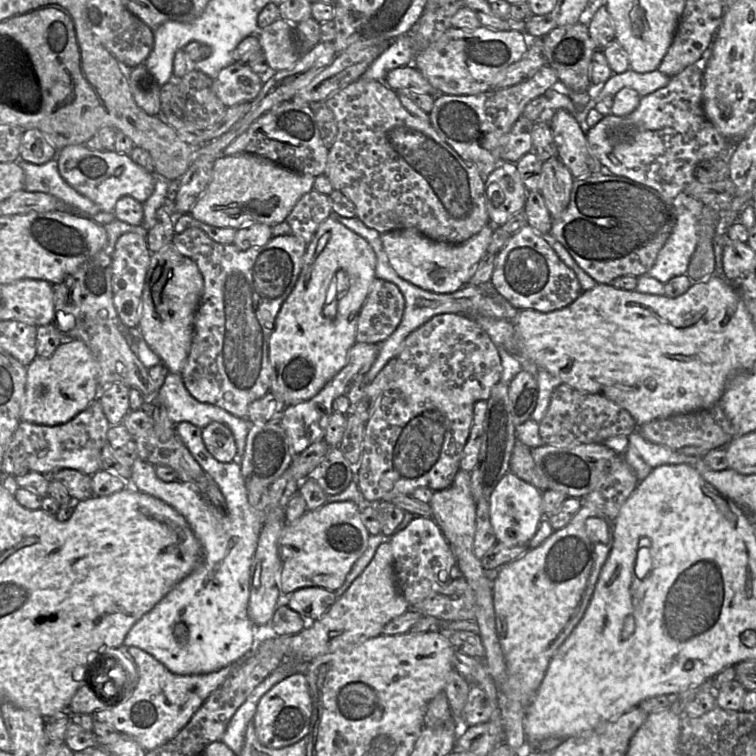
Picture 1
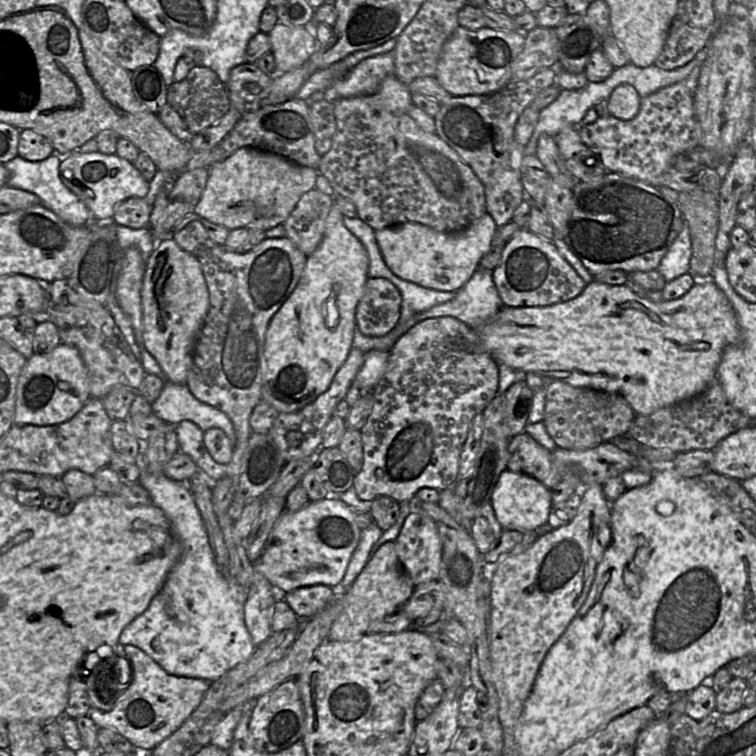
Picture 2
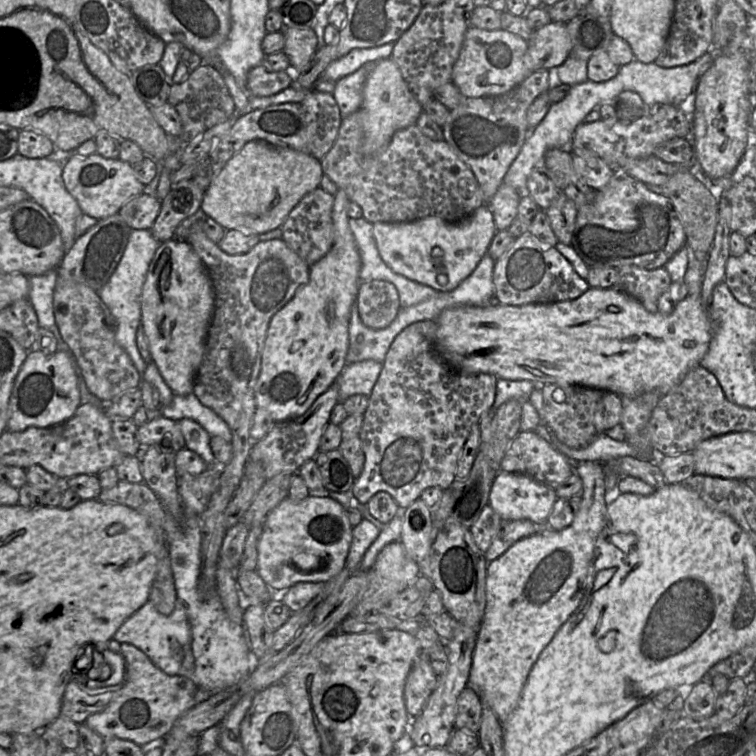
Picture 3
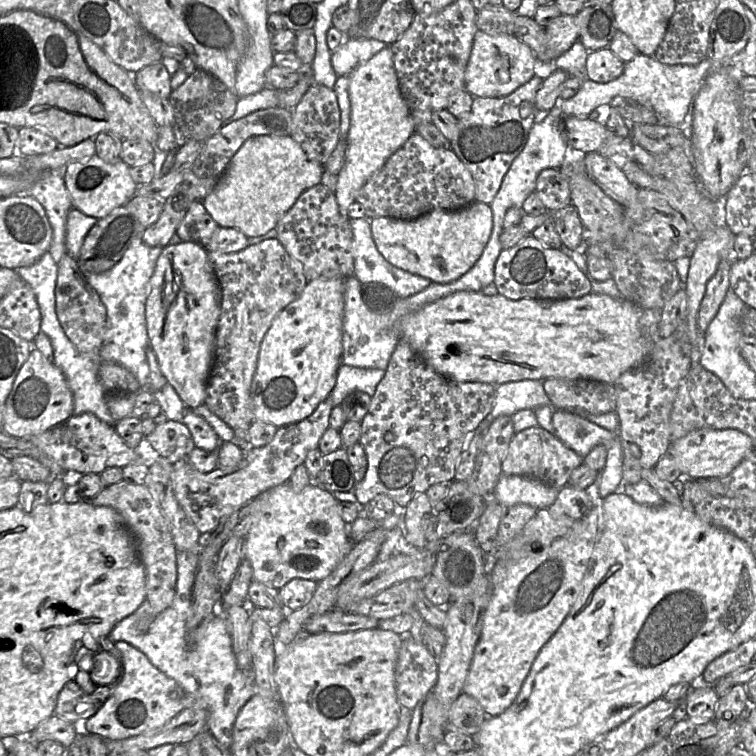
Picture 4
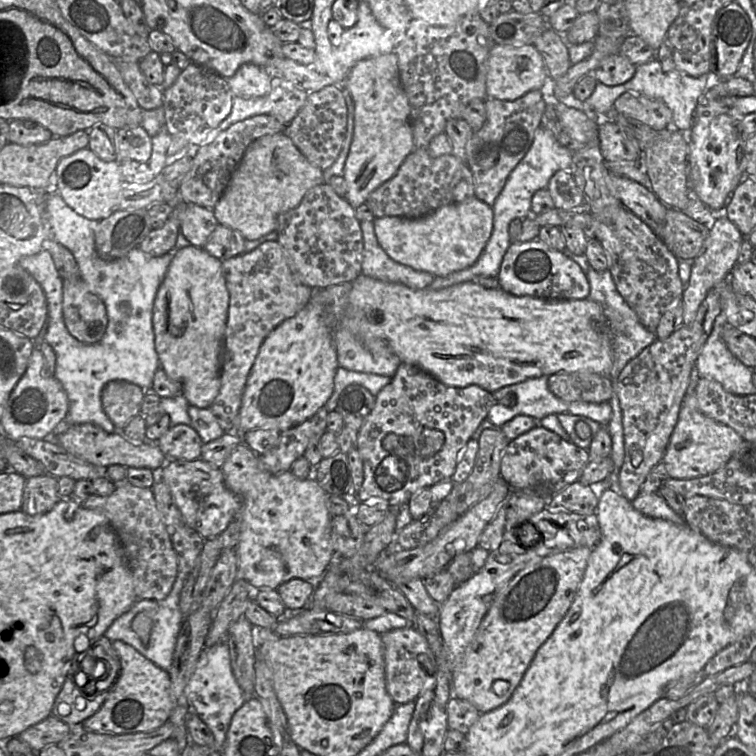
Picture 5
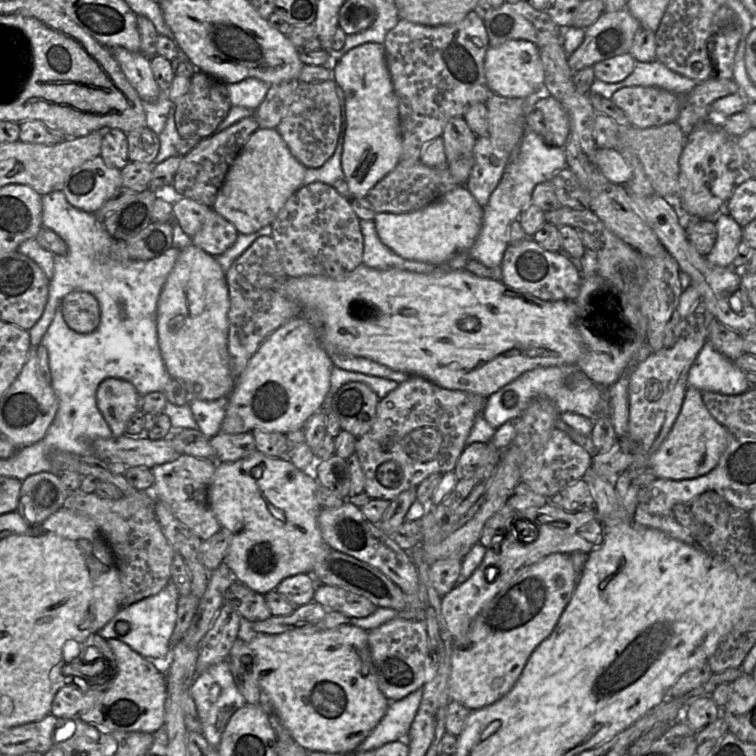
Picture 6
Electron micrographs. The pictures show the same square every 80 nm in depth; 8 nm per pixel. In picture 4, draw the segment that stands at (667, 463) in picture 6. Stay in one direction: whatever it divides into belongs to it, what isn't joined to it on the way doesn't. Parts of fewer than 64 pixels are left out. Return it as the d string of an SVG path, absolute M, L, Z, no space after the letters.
M703 428L673 441L667 454L674 458L683 478L706 479L727 476L754 449L752 439L737 429Z

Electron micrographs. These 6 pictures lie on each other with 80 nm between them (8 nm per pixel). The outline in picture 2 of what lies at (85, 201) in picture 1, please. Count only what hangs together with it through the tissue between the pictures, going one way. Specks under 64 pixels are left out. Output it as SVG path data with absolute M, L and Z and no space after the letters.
M53 154L42 161L28 161L20 156L11 159L3 164L8 171L6 186L37 195L41 204L53 211L64 222L71 226L84 226L94 218L85 203L63 184L59 174L61 157Z

